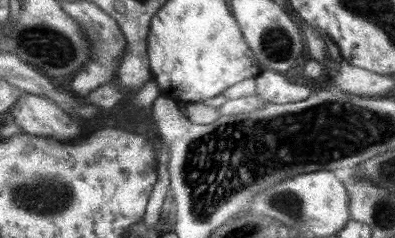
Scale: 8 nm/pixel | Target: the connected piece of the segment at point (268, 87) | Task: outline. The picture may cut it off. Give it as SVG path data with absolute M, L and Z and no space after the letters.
M263 68L256 76L256 94L267 103L285 104L305 100L313 90L304 85L295 85L277 71Z

